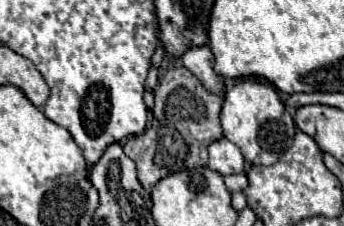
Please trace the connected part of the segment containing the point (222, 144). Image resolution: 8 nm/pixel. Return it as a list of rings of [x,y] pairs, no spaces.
[[[219,139],[209,145],[209,169],[217,171],[219,175],[233,175],[243,173],[245,161],[237,145],[227,139]]]

